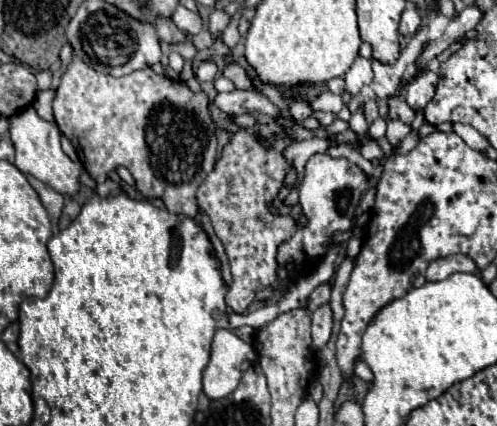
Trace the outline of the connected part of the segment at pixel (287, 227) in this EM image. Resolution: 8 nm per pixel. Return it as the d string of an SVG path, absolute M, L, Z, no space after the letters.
M243 129L237 131L231 135L229 145L223 149L221 159L215 163L215 169L207 175L197 191L199 209L209 215L215 235L221 239L231 265L233 285L227 291L225 303L235 313L245 313L253 303L255 291L275 283L277 245L295 233L293 217L271 215L267 209L273 197L277 197L277 191L283 187L283 179L289 169L289 163L281 155L287 145L289 139L275 137L273 149L267 151L253 135Z

